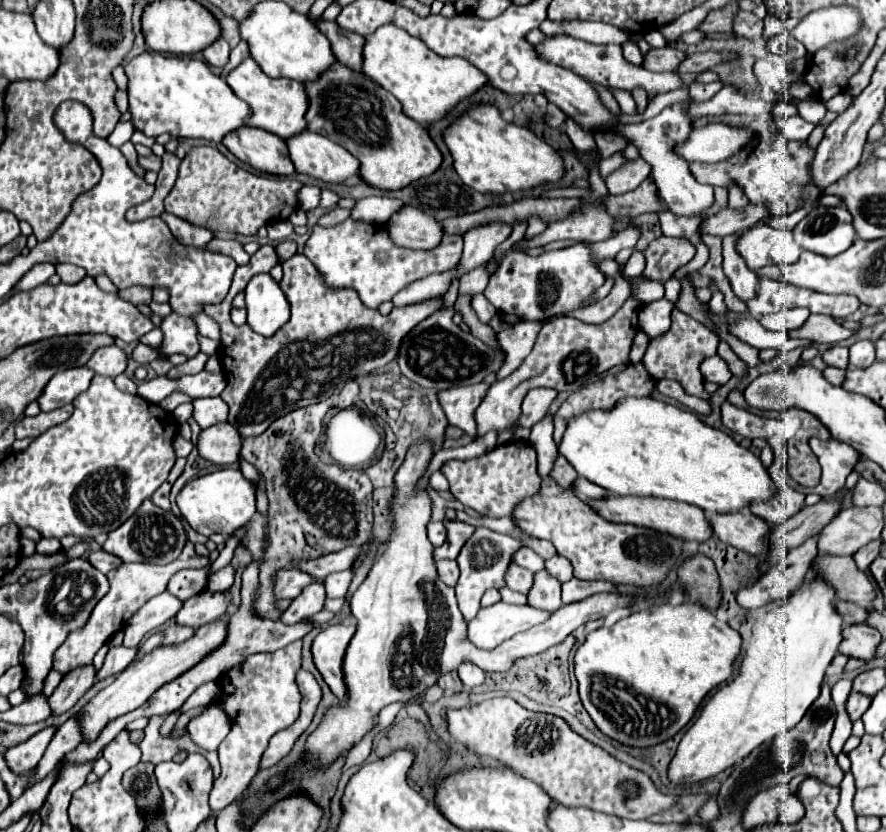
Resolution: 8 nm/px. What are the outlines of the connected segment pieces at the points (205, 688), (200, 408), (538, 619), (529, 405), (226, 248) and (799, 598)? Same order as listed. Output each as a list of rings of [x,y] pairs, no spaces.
[[[208,681],[208,683],[200,685],[200,687],[192,693],[192,697],[190,697],[182,707],[180,707],[180,713],[188,711],[188,709],[194,709],[194,707],[198,707],[198,705],[208,705],[208,703],[216,701],[216,697],[218,697],[218,695],[220,695],[218,683]]]
[[[208,397],[208,399],[196,399],[194,401],[194,419],[198,425],[212,427],[216,423],[224,423],[228,419],[228,405],[220,397]]]
[[[504,601],[480,609],[480,613],[468,623],[468,639],[480,649],[494,649],[516,633],[546,621],[548,611],[534,609],[530,605],[508,605]]]
[[[544,387],[532,389],[526,395],[524,403],[522,403],[522,415],[516,421],[516,425],[530,429],[536,421],[544,419],[544,415],[546,415],[550,403],[554,401],[554,397],[556,397],[556,391],[554,389],[544,389]]]
[[[212,239],[208,245],[204,245],[206,251],[212,251],[212,253],[222,253],[222,255],[228,255],[232,257],[238,265],[244,265],[250,255],[242,249],[242,245],[238,241],[232,241],[232,239]]]
[[[814,581],[754,623],[740,673],[708,699],[696,723],[686,731],[668,765],[670,783],[702,783],[716,777],[764,741],[796,727],[820,695],[824,671],[842,641],[842,619],[834,601],[836,591],[828,583]]]

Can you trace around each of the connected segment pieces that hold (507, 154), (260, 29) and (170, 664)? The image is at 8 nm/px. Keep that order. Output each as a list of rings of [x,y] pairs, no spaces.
[[[472,105],[442,131],[456,173],[460,179],[480,193],[506,193],[530,189],[540,183],[558,181],[564,175],[560,155],[532,131],[506,123],[494,105]]]
[[[262,1],[250,11],[250,15],[238,23],[240,39],[248,43],[250,57],[258,61],[262,71],[270,77],[288,77],[300,83],[308,83],[320,77],[336,57],[332,55],[328,39],[318,31],[318,27],[304,15],[292,11],[282,1]]]
[[[212,621],[206,623],[202,627],[196,629],[196,633],[192,635],[192,639],[184,641],[184,643],[176,643],[176,645],[160,645],[156,649],[152,649],[150,653],[146,653],[142,659],[138,659],[134,665],[130,665],[126,671],[122,671],[112,685],[108,685],[106,689],[102,689],[96,697],[92,697],[78,713],[78,725],[82,731],[82,739],[84,743],[92,743],[96,741],[96,737],[100,735],[100,731],[114,721],[120,715],[126,715],[138,707],[142,707],[152,695],[154,691],[158,691],[162,685],[170,683],[172,679],[180,677],[184,671],[190,671],[190,667],[194,667],[196,663],[200,663],[200,659],[204,659],[206,655],[210,655],[216,647],[220,647],[224,643],[228,635],[228,623],[226,621]]]

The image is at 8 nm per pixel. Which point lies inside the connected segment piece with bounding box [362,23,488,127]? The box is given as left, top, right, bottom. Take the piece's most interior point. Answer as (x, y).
(428, 86)

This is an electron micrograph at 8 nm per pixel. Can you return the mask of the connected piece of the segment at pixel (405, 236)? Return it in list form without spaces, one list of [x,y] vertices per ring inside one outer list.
[[[404,207],[388,221],[388,225],[390,237],[402,247],[432,249],[440,245],[440,239],[444,235],[442,225],[436,219],[424,215],[420,209],[414,207]]]

